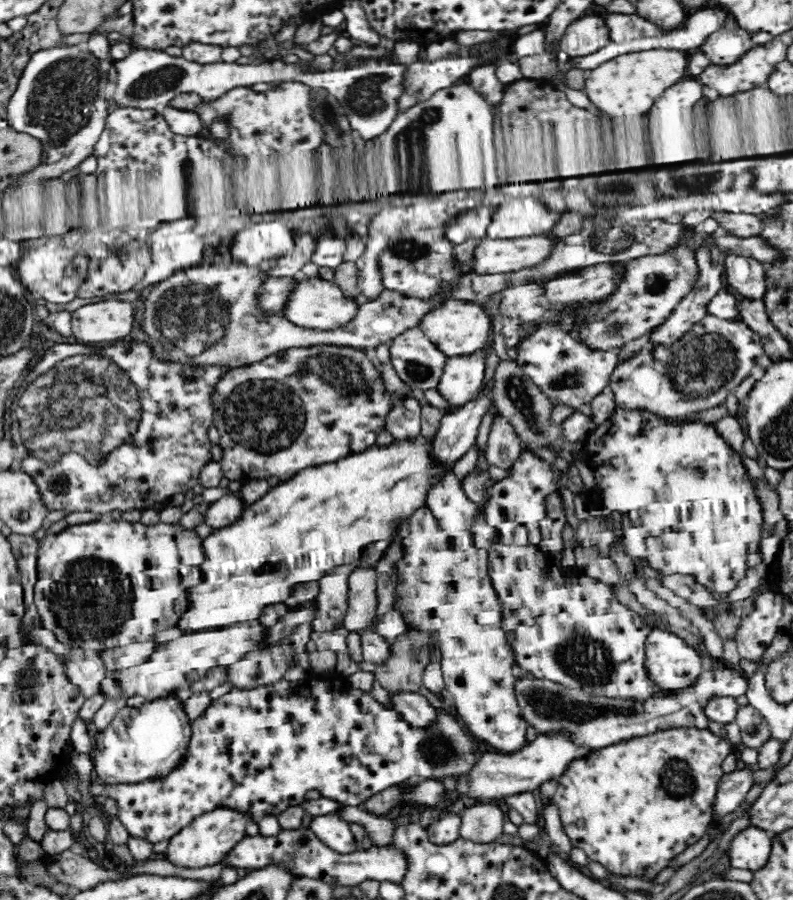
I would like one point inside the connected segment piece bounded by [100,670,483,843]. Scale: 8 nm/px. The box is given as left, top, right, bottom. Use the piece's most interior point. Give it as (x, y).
(261, 749)

